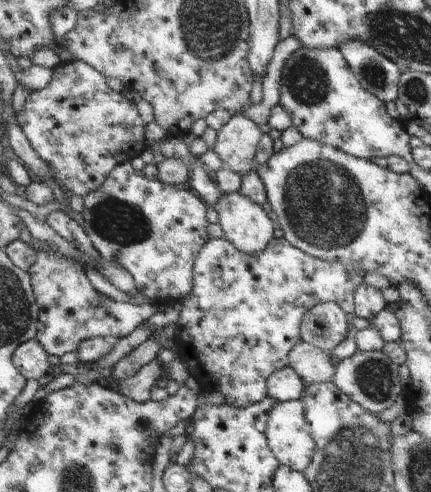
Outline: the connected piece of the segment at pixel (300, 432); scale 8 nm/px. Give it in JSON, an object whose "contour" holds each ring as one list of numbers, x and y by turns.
{"contour":[[297,400,297,402,277,402,277,406,271,410,269,416,269,428,267,428,267,438,271,442,271,450,275,452,275,456,281,460,283,466,289,466,297,472,307,472,307,468,311,468,313,460,315,460,315,452,317,452,317,440,313,436,309,436,303,426,305,426,305,402]]}

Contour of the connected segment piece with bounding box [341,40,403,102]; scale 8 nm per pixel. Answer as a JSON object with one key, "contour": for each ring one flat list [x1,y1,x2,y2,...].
{"contour":[[361,40,345,42,341,46,341,52,355,70,355,76,359,76,363,88,367,88,371,94,379,96,385,102,399,100,399,80,403,76,399,64,395,64,377,48]]}

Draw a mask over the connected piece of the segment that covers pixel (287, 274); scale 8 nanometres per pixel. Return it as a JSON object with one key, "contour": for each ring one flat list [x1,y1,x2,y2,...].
{"contour":[[283,236,283,238,275,238,275,240,271,242,271,246,269,246,265,252,259,252,259,254,253,254,253,256,241,252,241,250,239,250,231,240,227,240,227,238,211,240,209,244,205,244,205,248,203,248,203,252,199,254,199,260,197,260,197,264,195,264,195,292,189,296,189,300,183,300,185,306,183,306,183,314,181,314,181,322,179,322,179,326,181,326,181,346,183,346,183,348,181,348,179,358,181,358,183,362,189,360,189,356,195,358,195,360,199,362,201,370,207,374,207,376,199,376,203,388,205,388,205,390,219,390,219,392,227,398,227,404,237,406,237,408,247,408,247,406,251,406,251,404,259,404,259,402,263,402,263,400,269,398,267,380,269,380,275,372,279,372,279,370,283,370,283,368,287,368,287,366,291,364,289,354,293,352,293,348,295,348,299,342,303,342,301,326,303,326,303,320,305,320,307,312,309,312,311,308,319,306,319,304,339,304,349,316,353,316,353,314,357,312,355,292,357,292,359,286,363,284,363,274,365,274,365,272,357,272,357,268,355,268,353,264,343,264,343,262,333,262,333,264,331,264,331,262,319,260,319,258,307,254,305,250,297,248,295,244,291,244,291,240,287,240,285,236]]}

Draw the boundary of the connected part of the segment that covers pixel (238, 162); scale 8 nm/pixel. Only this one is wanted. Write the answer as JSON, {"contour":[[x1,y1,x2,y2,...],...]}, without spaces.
{"contour":[[233,114,231,122,219,130,213,152,219,156,223,166,245,176,259,168,257,156,263,144,263,136,265,132,259,124,247,116]]}

